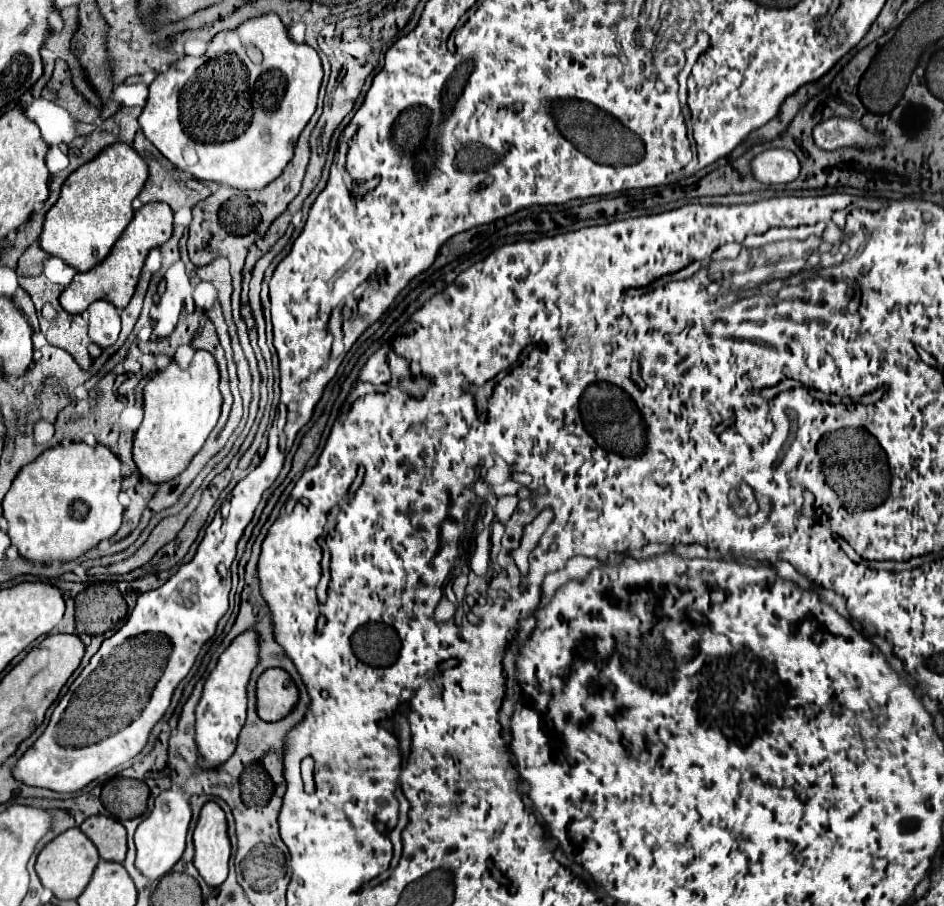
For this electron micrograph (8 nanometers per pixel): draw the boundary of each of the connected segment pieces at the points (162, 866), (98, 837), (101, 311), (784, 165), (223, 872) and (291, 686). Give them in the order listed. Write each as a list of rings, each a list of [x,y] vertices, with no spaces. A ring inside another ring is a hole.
[[[173,785],[171,789],[165,789],[157,799],[155,807],[149,813],[145,821],[139,823],[135,831],[135,847],[137,847],[137,861],[135,867],[151,881],[161,879],[165,873],[171,871],[171,867],[181,859],[185,851],[185,837],[191,821],[191,803],[189,793],[185,793],[181,787]]]
[[[95,815],[85,819],[79,829],[93,841],[101,859],[117,863],[125,861],[127,837],[125,837],[125,827],[117,819]]]
[[[95,301],[87,309],[89,315],[89,337],[99,347],[109,347],[117,341],[121,331],[121,317],[113,303],[109,301]]]
[[[784,148],[767,149],[759,153],[753,161],[753,175],[761,183],[786,184],[799,177],[801,163],[793,151]]]
[[[209,801],[199,815],[193,831],[195,867],[209,887],[219,887],[227,879],[231,843],[227,837],[227,819],[223,809]]]
[[[267,669],[257,681],[257,715],[263,721],[283,719],[297,701],[297,687],[283,669]]]

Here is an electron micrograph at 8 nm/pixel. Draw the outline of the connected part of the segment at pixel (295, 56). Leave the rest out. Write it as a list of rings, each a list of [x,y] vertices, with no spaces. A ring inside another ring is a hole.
[[[265,13],[265,15],[259,15],[255,19],[249,19],[245,23],[241,23],[239,27],[231,29],[231,31],[223,31],[223,33],[217,33],[211,41],[209,41],[209,49],[205,51],[203,57],[199,59],[191,59],[187,57],[185,59],[185,67],[183,65],[173,65],[169,67],[165,73],[159,73],[153,83],[149,85],[149,99],[147,99],[147,105],[143,107],[143,113],[139,117],[139,125],[145,133],[145,137],[181,171],[187,171],[191,173],[195,179],[199,181],[215,181],[215,183],[221,183],[221,185],[229,185],[229,187],[235,187],[235,189],[263,189],[265,185],[269,185],[273,179],[277,179],[281,175],[281,171],[285,169],[285,165],[291,161],[293,157],[293,147],[297,143],[297,137],[301,135],[301,131],[305,129],[305,125],[309,123],[311,115],[315,113],[315,107],[317,107],[317,93],[319,93],[319,87],[321,87],[321,81],[323,81],[323,65],[321,65],[321,57],[319,53],[309,47],[307,43],[295,43],[289,39],[287,35],[287,27],[281,23],[279,15],[275,13]],[[247,45],[255,45],[261,49],[263,53],[263,61],[259,65],[255,65],[247,53],[245,53],[245,47]]]

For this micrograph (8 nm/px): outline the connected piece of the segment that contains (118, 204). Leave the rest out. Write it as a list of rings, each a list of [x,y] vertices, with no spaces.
[[[115,143],[103,149],[93,161],[81,165],[63,183],[59,201],[45,215],[43,231],[39,235],[41,249],[51,257],[63,259],[77,271],[93,269],[109,255],[115,241],[133,219],[131,201],[139,195],[145,181],[147,165],[129,145]]]

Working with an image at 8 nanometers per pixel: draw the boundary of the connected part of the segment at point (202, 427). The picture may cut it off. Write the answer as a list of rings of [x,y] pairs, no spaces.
[[[197,349],[189,367],[185,367],[185,369],[177,361],[171,361],[167,369],[157,371],[147,381],[143,397],[145,397],[145,403],[143,403],[145,419],[133,439],[133,461],[143,479],[165,483],[165,481],[171,481],[173,477],[177,477],[189,465],[189,461],[203,447],[205,439],[209,437],[209,433],[213,431],[213,427],[217,425],[217,419],[221,415],[223,397],[219,391],[219,367],[217,367],[215,357],[209,351]]]

